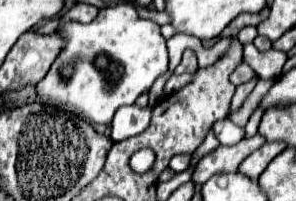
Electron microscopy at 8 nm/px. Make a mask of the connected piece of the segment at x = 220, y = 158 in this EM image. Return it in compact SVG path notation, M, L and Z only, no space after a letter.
M255 135L255 137L249 137L249 139L241 139L237 145L231 145L231 147L219 145L213 153L205 155L197 163L197 167L193 171L193 179L191 179L193 185L203 185L215 173L235 173L239 163L247 155L251 155L255 149L259 149L263 143L265 143L265 139Z

